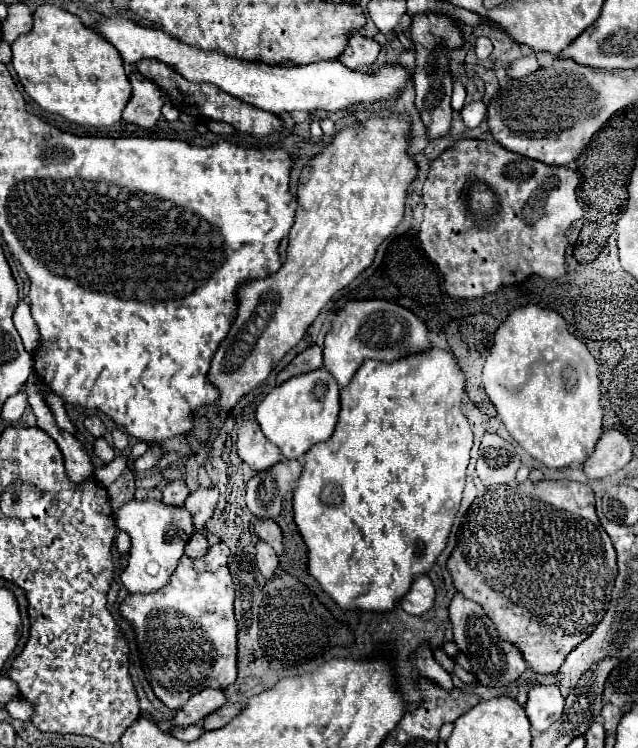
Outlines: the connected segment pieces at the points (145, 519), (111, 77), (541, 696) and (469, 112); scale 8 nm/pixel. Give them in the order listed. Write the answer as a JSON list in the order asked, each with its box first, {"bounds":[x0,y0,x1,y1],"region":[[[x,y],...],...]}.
[{"bounds":[115,501,195,595],"region":[[[129,501],[115,513],[115,521],[117,527],[121,531],[127,531],[127,535],[131,537],[129,561],[125,571],[121,573],[121,583],[127,593],[145,595],[161,589],[177,567],[185,541],[195,531],[189,513],[185,513],[185,507],[167,507],[157,501]]]},{"bounds":[11,5,131,127],"region":[[[39,5],[33,13],[33,29],[17,37],[11,47],[13,69],[27,95],[41,109],[91,127],[111,127],[121,119],[131,85],[119,51],[77,15],[55,5]]]},{"bounds":[525,685,563,731],"region":[[[533,685],[529,689],[529,699],[525,703],[525,713],[531,727],[537,731],[549,729],[563,713],[563,695],[557,685]]]},{"bounds":[461,101,487,127],"region":[[[479,101],[479,103],[471,103],[471,105],[465,105],[463,109],[461,109],[461,117],[463,117],[463,123],[467,125],[467,127],[479,127],[481,125],[481,121],[485,119],[485,115],[487,115],[487,107],[485,107],[485,103],[483,101]]]}]

